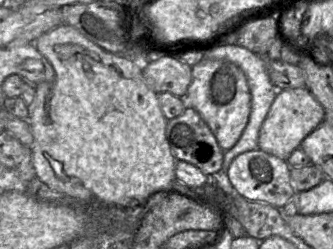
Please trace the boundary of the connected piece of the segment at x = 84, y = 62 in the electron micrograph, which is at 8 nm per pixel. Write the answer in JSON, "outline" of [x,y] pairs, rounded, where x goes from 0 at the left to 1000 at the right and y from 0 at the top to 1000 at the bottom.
{"outline":[[[201,96],[126,137],[105,185],[165,285],[159,329],[108,341],[102,402],[84,426],[108,711],[156,763],[219,795],[360,831],[405,831],[468,771],[517,767],[532,643],[498,554],[505,482],[480,438],[471,378],[441,345],[411,257],[309,201]]]}

